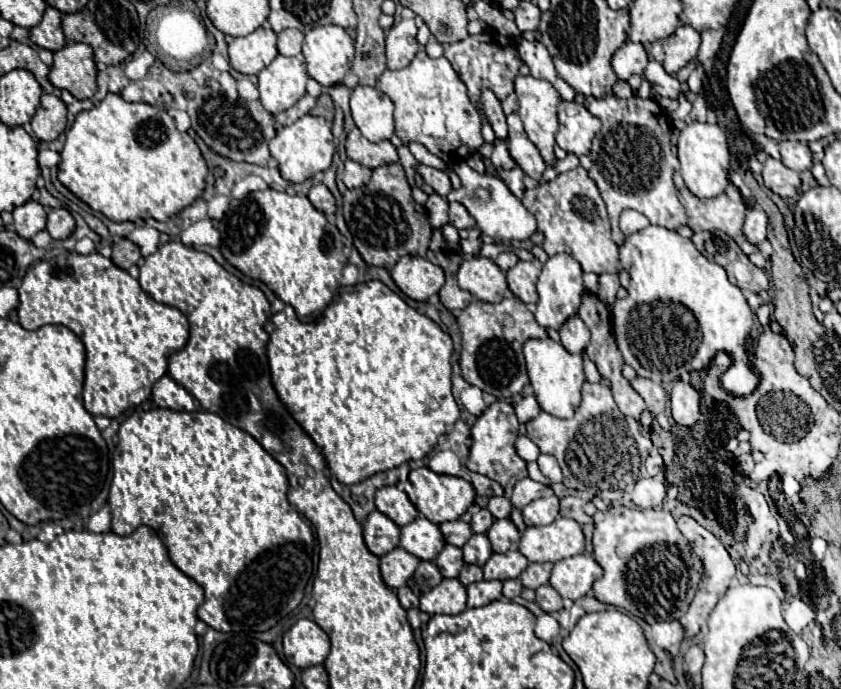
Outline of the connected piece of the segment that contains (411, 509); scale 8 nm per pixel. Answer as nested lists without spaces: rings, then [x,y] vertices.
[[[381,487],[381,489],[377,489],[375,507],[383,515],[387,515],[391,521],[395,521],[399,527],[411,523],[419,515],[419,511],[409,501],[405,491],[401,491],[397,487]]]

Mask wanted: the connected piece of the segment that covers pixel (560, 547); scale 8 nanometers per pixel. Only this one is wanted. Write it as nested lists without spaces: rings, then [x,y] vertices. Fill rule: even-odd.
[[[557,517],[545,527],[527,527],[519,541],[519,551],[531,563],[557,563],[585,551],[581,525],[567,517]]]

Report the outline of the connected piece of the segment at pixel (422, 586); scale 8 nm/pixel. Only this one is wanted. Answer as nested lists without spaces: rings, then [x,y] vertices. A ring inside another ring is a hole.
[[[421,561],[407,585],[411,587],[411,591],[415,595],[423,595],[423,593],[431,591],[431,587],[439,585],[441,579],[443,577],[441,577],[441,573],[439,573],[439,569],[437,569],[437,565],[433,561]]]

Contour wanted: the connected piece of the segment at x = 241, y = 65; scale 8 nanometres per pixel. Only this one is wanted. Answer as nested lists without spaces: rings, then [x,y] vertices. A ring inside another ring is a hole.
[[[263,27],[245,37],[237,37],[229,43],[231,67],[243,75],[257,75],[279,55],[275,41],[277,35],[271,29]]]

